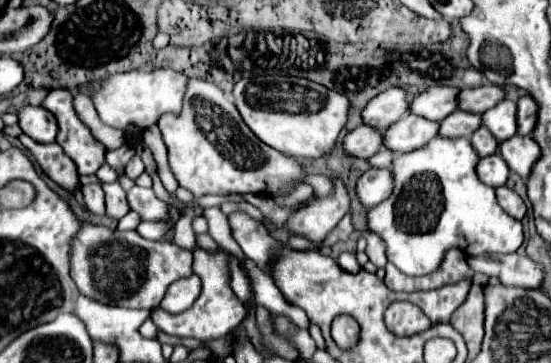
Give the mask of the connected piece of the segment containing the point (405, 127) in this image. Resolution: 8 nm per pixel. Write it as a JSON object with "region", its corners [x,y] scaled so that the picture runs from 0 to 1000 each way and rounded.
{"region":[[[735,314],[724,336],[717,336],[699,364],[699,408],[710,408],[713,419],[742,419],[771,402],[797,369],[797,342],[782,336],[775,325],[764,325],[757,314]]]}

